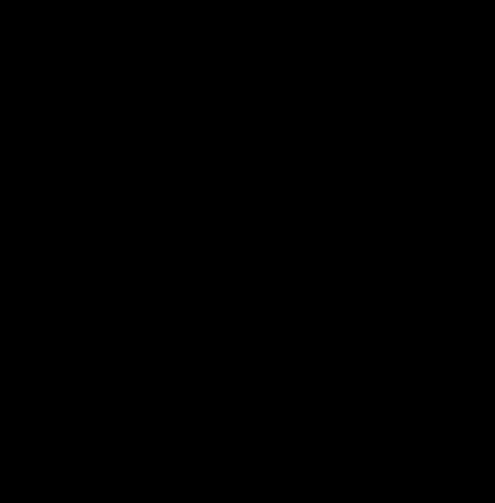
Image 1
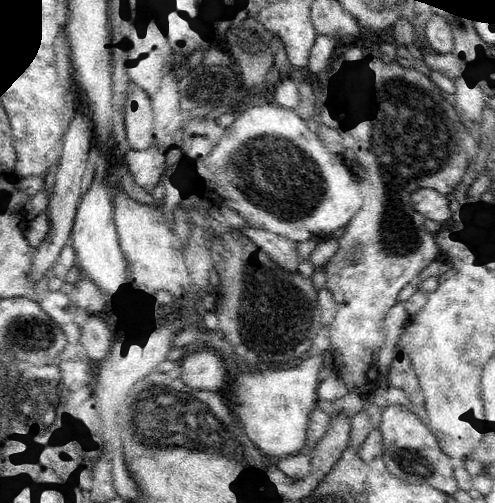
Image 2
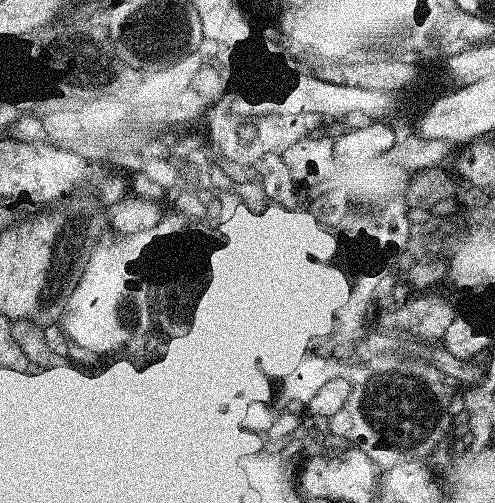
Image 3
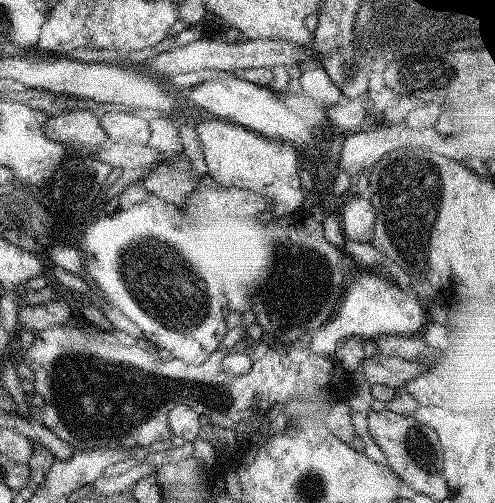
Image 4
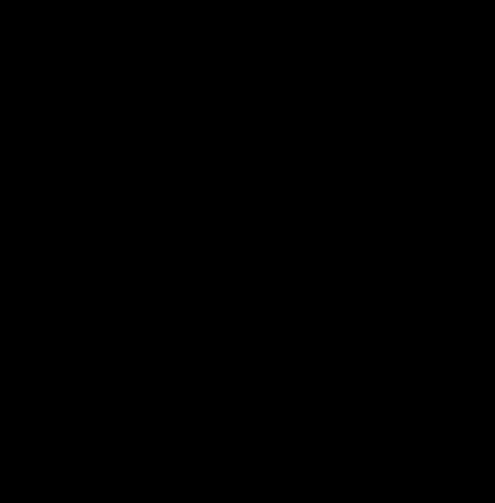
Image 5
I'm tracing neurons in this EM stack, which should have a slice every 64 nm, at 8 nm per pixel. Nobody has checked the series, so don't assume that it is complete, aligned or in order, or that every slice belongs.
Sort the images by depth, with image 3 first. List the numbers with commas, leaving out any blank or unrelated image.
3, 2, 4

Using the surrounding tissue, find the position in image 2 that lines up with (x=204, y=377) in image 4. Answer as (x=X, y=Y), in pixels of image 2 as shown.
(x=377, y=219)

